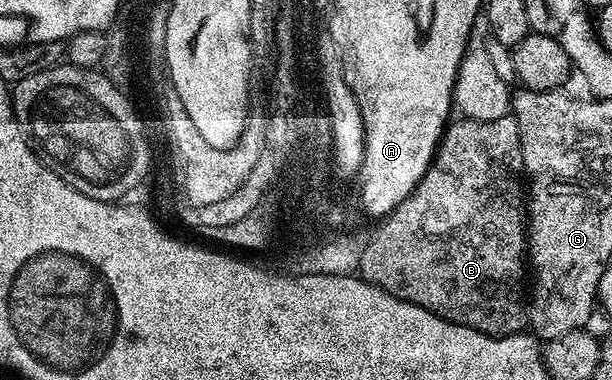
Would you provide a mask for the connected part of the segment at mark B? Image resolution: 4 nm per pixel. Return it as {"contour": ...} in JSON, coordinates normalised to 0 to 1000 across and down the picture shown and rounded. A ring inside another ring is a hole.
{"contour":[[[837,300],[815,308],[809,318],[776,318],[775,313],[748,311],[748,324],[735,321],[729,332],[714,403],[708,413],[694,463],[668,516],[621,579],[623,587],[606,608],[598,655],[593,661],[588,732],[598,745],[611,745],[619,761],[639,771],[647,787],[665,792],[672,803],[685,803],[743,855],[757,855],[763,866],[776,866],[791,882],[817,887],[856,874],[861,861],[861,808],[851,797],[851,742],[861,734],[861,566],[855,553],[855,482],[845,474],[845,458],[853,458],[851,374],[845,347],[845,324]]]}

